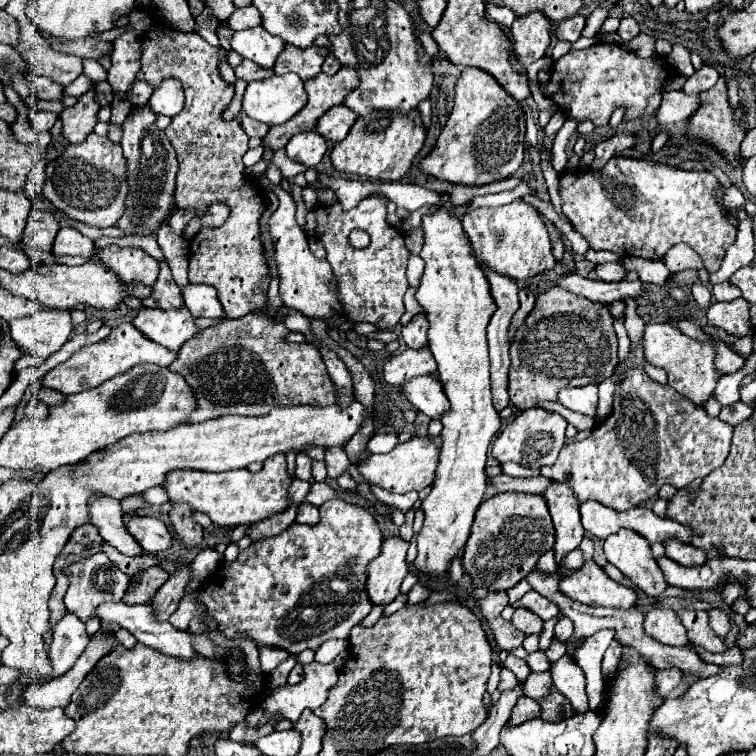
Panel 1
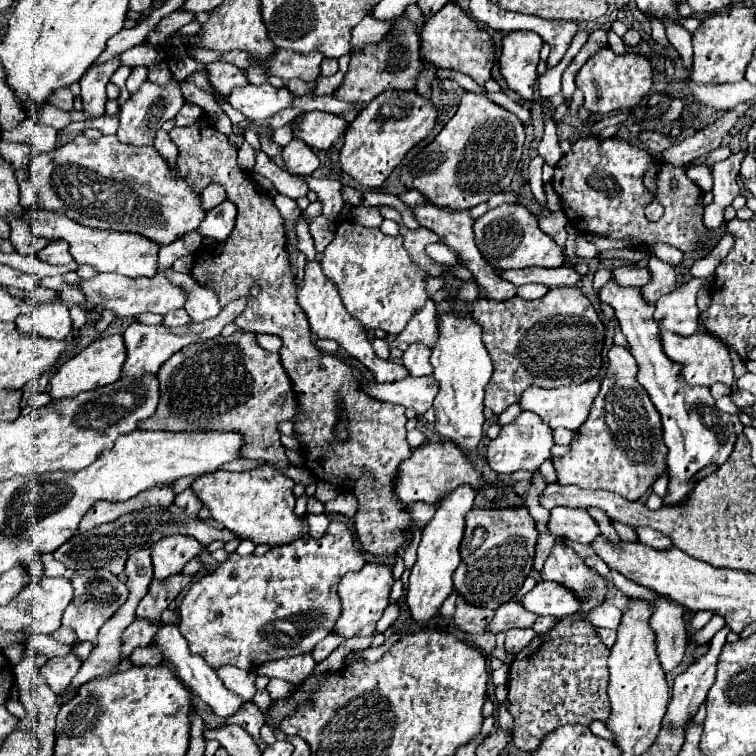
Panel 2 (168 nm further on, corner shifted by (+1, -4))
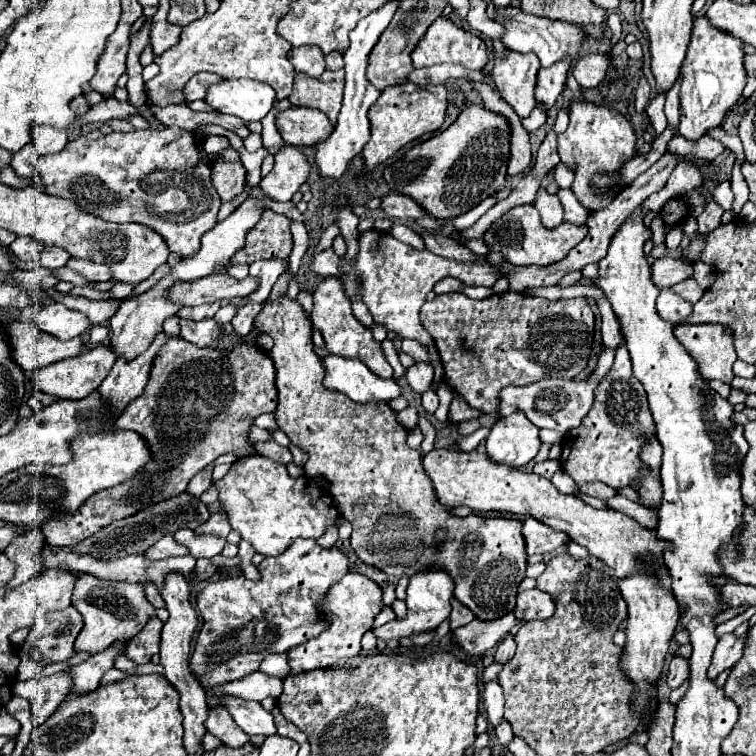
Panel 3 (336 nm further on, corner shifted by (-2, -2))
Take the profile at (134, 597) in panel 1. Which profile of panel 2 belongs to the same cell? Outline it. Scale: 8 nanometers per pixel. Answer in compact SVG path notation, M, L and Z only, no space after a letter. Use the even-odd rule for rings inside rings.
M171 575L165 581L151 581L147 595L137 605L137 617L145 617L149 621L159 621L161 611L169 607L169 603L179 595L179 591L193 581L193 575Z

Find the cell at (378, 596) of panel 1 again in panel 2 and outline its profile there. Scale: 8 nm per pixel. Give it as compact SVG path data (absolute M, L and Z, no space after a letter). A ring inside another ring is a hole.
M367 563L361 571L347 573L339 583L339 597L343 603L343 613L335 625L335 631L345 637L355 637L355 635L373 637L375 625L389 603L391 585L393 585L393 569L389 565Z

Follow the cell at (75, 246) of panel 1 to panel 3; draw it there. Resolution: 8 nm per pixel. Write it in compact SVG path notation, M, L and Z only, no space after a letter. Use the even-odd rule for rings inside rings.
M44 247L40 253L40 265L44 269L60 269L68 263L70 253L66 253L66 249L58 249L58 247Z

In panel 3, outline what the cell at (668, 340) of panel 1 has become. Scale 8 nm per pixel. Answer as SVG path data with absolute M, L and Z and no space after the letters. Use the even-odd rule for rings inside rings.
M686 323L674 327L674 335L700 365L704 379L720 379L724 383L734 379L732 365L736 361L736 351L730 329L718 323Z

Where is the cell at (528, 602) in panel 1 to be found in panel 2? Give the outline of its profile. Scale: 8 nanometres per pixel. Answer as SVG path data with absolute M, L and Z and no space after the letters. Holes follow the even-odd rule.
M511 601L511 603L503 603L503 607L495 611L495 617L487 629L491 633L499 633L511 627L533 627L535 621L537 615L531 615L531 611L523 611L523 605L519 601Z

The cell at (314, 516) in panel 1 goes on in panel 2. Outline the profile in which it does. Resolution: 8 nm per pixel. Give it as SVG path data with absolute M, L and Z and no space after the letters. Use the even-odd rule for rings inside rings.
M307 513L305 519L307 519L307 523L309 523L309 535L311 535L311 537L319 539L319 537L327 531L327 525L329 525L327 515L311 515L311 513Z

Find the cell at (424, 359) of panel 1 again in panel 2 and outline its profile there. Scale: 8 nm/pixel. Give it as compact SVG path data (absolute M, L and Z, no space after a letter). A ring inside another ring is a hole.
M307 261L305 263L305 279L303 283L299 285L297 289L297 303L299 307L305 311L307 315L307 321L309 321L309 327L311 327L311 333L317 337L317 339L333 339L337 341L351 357L359 359L363 365L367 365L373 375L375 375L375 381L377 383L387 383L387 381L399 381L403 377L409 375L409 371L399 365L399 363L393 363L393 361L383 361L375 355L375 351L371 349L371 343L367 341L367 331L347 313L347 309L343 307L341 303L341 295L339 295L339 289L335 287L335 283L331 283L331 279L327 279L327 275L323 275L321 271L321 265L319 261Z

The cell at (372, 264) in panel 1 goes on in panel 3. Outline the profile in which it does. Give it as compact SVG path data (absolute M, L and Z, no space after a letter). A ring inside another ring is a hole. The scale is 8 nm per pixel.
M366 231L360 237L360 253L356 261L346 261L342 257L342 285L348 297L356 295L362 299L374 321L384 325L388 331L396 331L402 337L416 339L424 349L430 347L434 341L426 333L426 329L420 323L420 307L426 303L426 293L432 291L432 287L444 279L444 277L456 277L464 285L482 285L482 287L492 287L498 281L498 273L482 261L474 263L460 263L460 261L450 261L444 257L438 257L430 251L418 251L398 239L394 239L388 233L380 231Z

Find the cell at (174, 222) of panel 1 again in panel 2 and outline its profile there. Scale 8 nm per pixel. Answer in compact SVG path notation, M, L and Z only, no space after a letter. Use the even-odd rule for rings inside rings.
M211 183L209 187L205 187L205 191L201 193L201 207L205 211L217 207L221 201L225 201L225 191L223 191L223 187L219 187L215 183Z

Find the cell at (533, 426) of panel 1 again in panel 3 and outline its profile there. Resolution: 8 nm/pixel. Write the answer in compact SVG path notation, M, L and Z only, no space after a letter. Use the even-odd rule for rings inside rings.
M512 413L498 419L486 437L486 451L490 459L508 467L522 467L530 463L538 449L538 427L532 425L524 413Z

